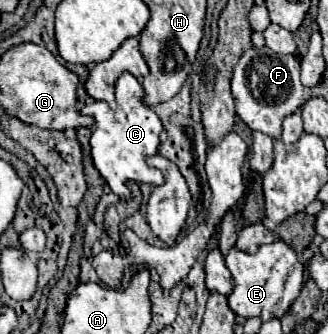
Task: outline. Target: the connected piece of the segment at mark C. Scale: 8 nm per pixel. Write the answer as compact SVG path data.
M121 73L115 83L115 97L117 109L111 109L105 101L89 101L83 105L81 113L95 119L91 133L91 159L95 163L95 169L101 173L101 177L107 181L115 195L119 195L121 199L131 199L131 191L125 185L127 181L149 185L163 183L163 175L157 169L147 167L145 163L149 155L157 153L159 133L163 125L153 109L143 103L143 87L131 73Z

